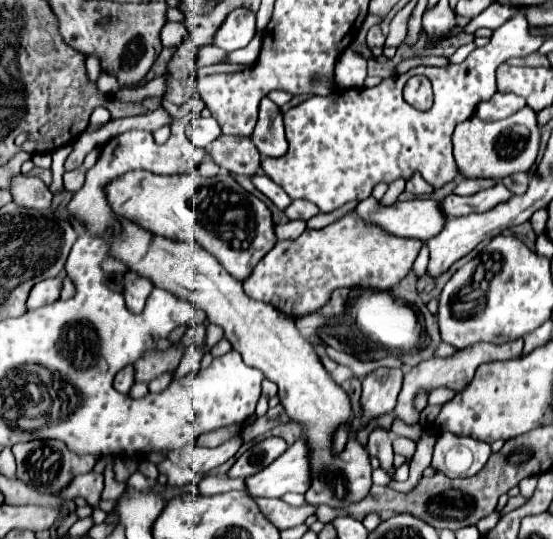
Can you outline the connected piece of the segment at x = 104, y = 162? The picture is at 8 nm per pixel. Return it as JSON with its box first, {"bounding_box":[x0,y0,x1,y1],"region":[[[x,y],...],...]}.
{"bounding_box":[65,129,207,237],"region":[[[135,129],[135,131],[121,133],[121,135],[113,137],[111,141],[107,141],[101,147],[101,155],[99,155],[97,163],[87,171],[85,185],[79,191],[73,193],[73,199],[67,203],[65,213],[67,213],[67,217],[71,221],[79,223],[93,237],[113,237],[113,235],[119,235],[121,217],[115,215],[111,211],[111,207],[109,207],[107,193],[105,193],[107,183],[111,183],[115,177],[121,177],[127,171],[135,171],[135,169],[145,169],[145,171],[151,171],[151,173],[167,173],[167,175],[169,173],[193,173],[193,171],[197,171],[197,167],[201,165],[205,155],[207,155],[207,149],[195,147],[187,139],[187,135],[175,133],[163,145],[157,145],[149,131]]]}

